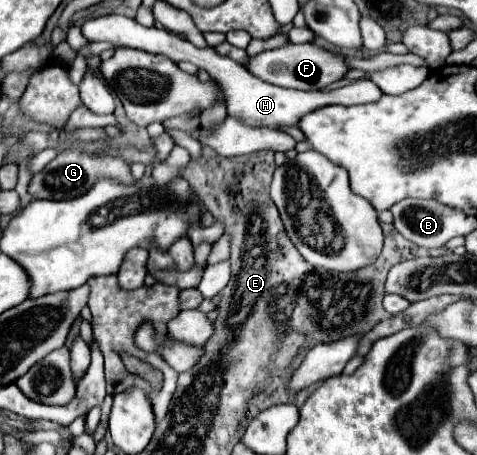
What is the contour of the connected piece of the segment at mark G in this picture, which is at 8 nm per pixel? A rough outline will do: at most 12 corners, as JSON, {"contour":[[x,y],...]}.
{"contour":[[58,153],[34,173],[36,199],[72,199],[98,179],[134,183],[122,157]]}

